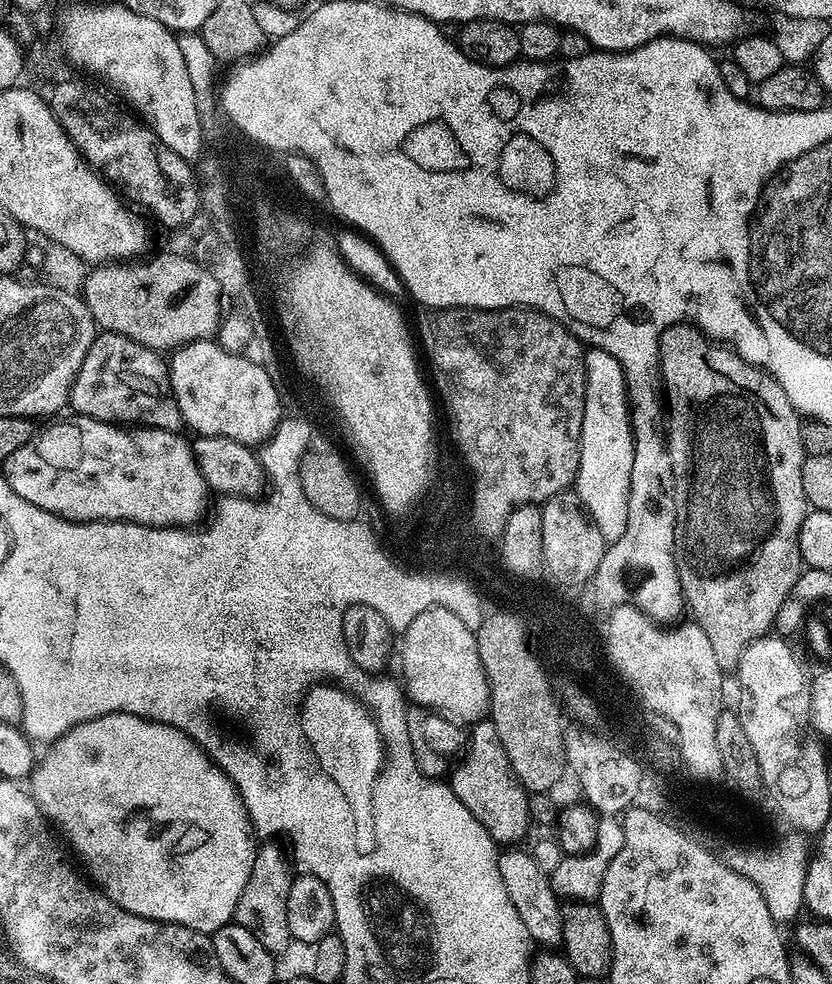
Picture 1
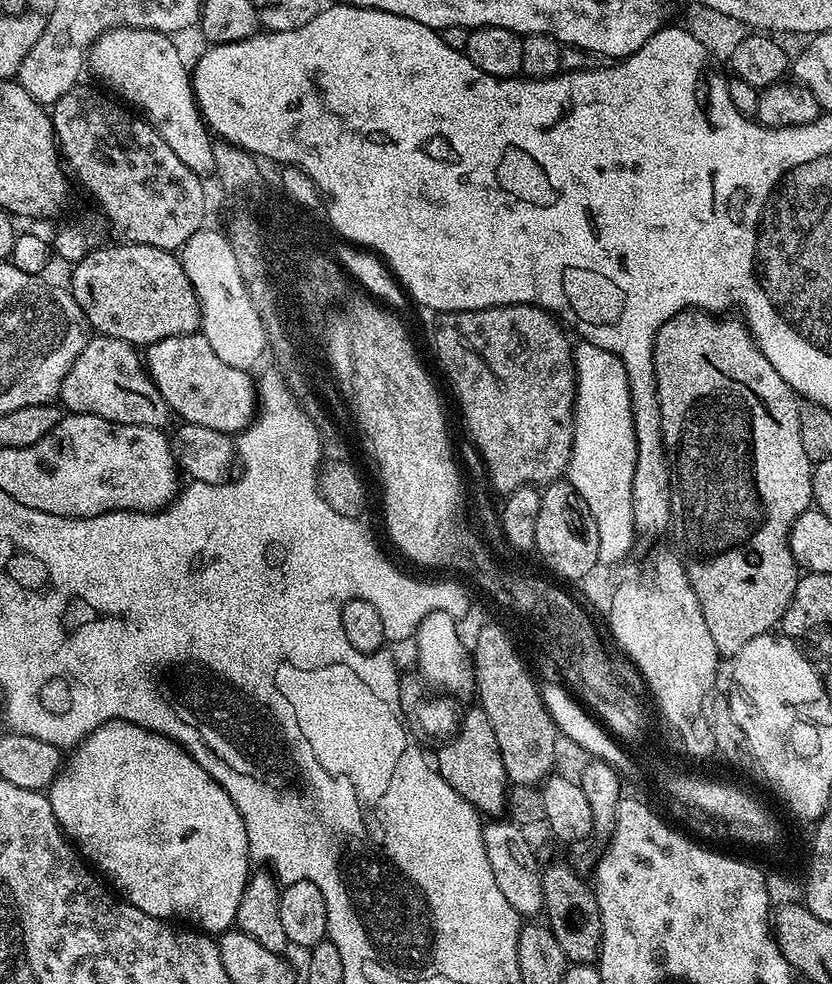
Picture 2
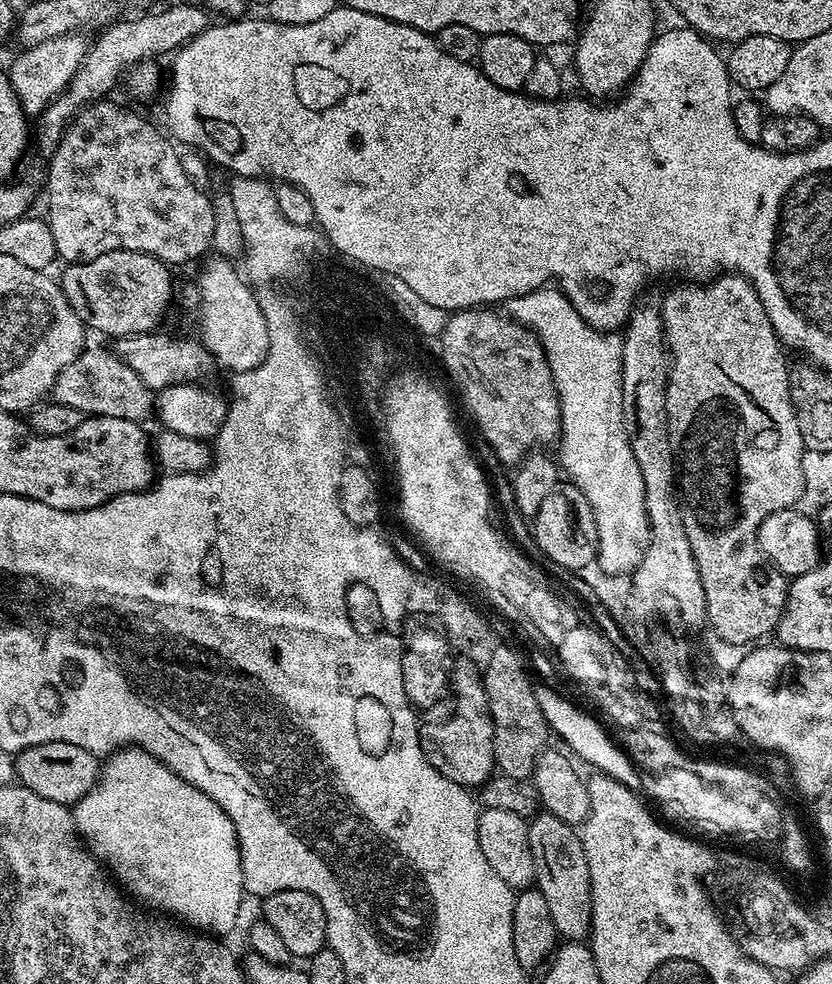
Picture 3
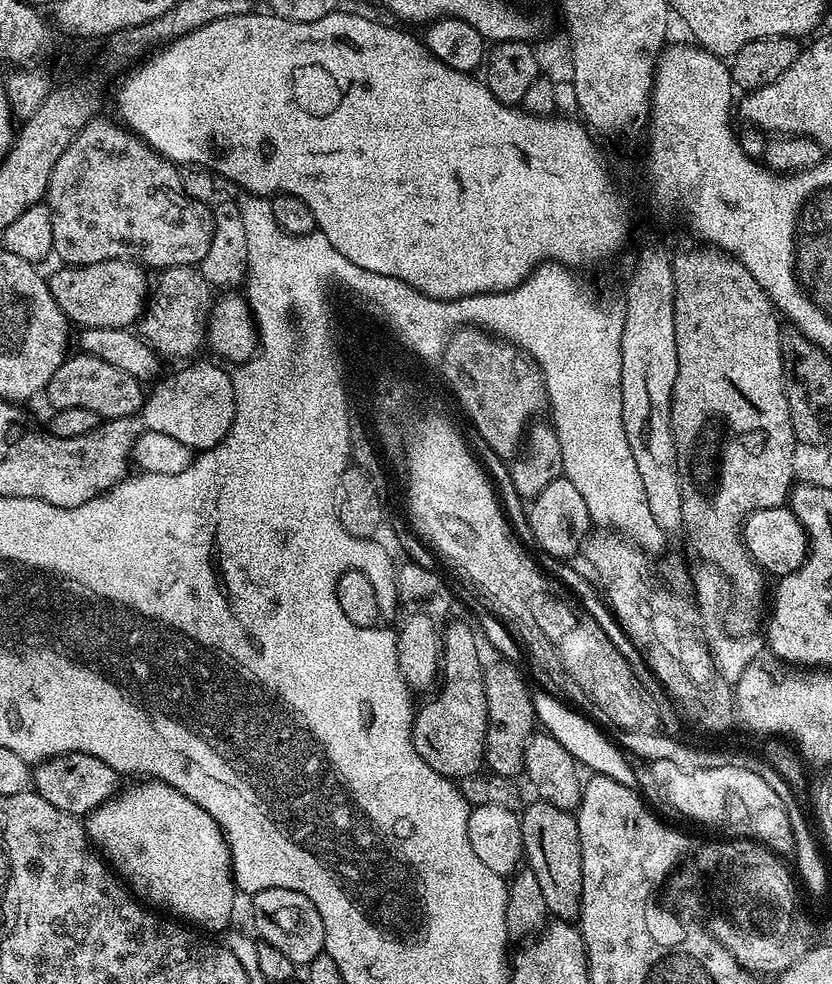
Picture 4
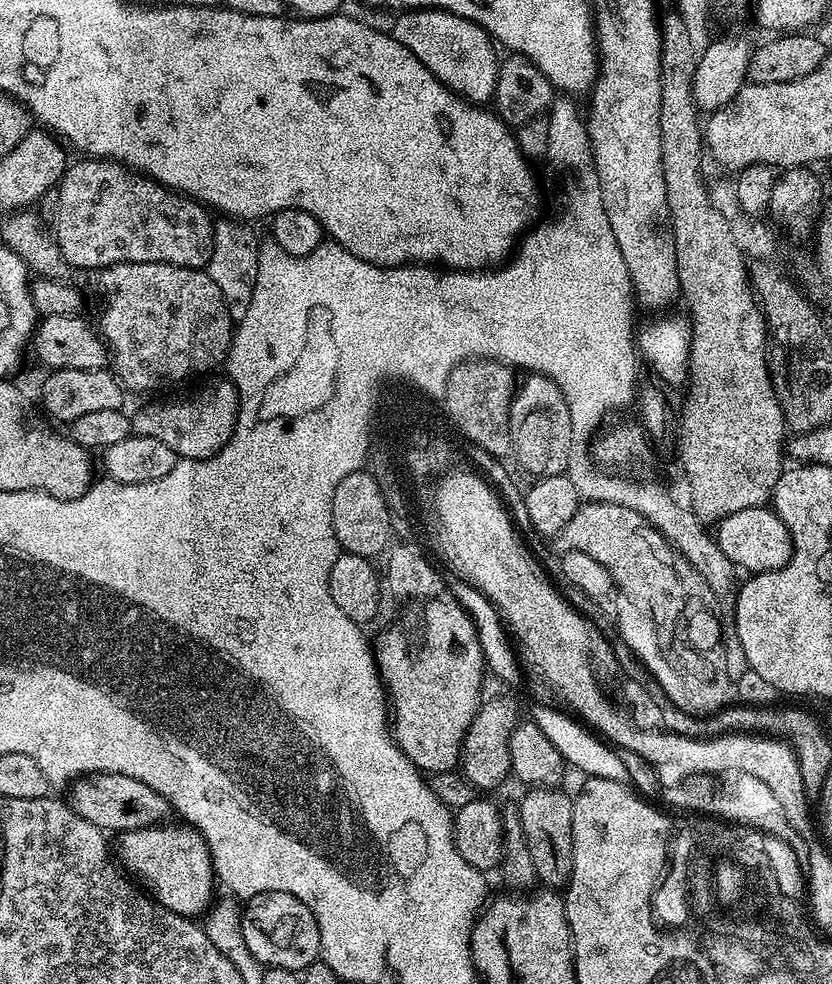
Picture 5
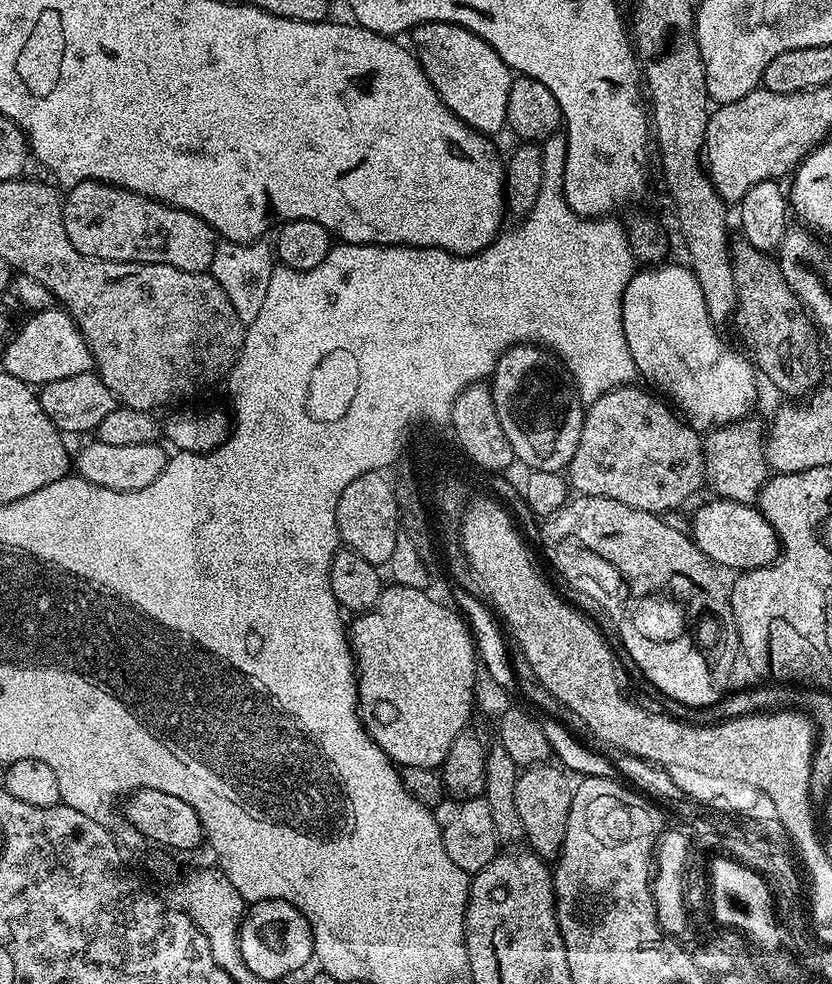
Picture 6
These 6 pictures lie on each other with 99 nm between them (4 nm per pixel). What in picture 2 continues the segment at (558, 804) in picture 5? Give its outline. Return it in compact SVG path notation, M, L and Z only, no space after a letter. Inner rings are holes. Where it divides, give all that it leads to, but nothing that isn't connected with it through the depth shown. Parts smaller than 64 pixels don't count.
M552 864L543 869L544 912L546 923L552 929L562 954L572 964L595 965L602 946L602 914L591 883L588 884L568 864Z

